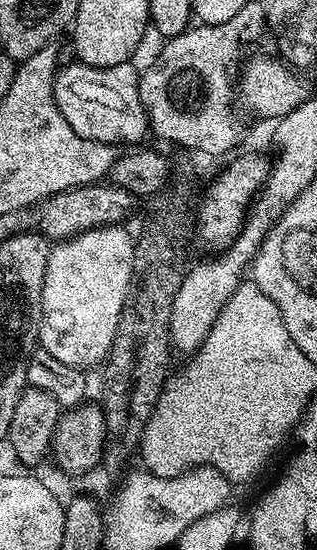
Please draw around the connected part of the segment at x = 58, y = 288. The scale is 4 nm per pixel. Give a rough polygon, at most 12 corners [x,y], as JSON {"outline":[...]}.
{"outline":[[125,225],[46,258],[41,349],[107,361],[134,281]]}

